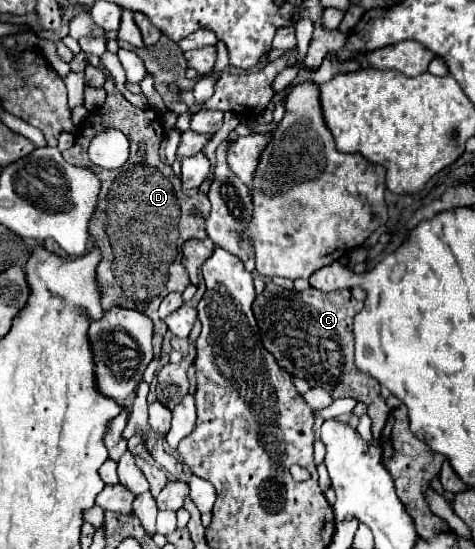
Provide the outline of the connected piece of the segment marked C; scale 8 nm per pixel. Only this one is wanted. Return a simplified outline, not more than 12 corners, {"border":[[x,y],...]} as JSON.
{"border":[[349,290],[257,294],[263,346],[291,376],[389,408],[353,362]]}

